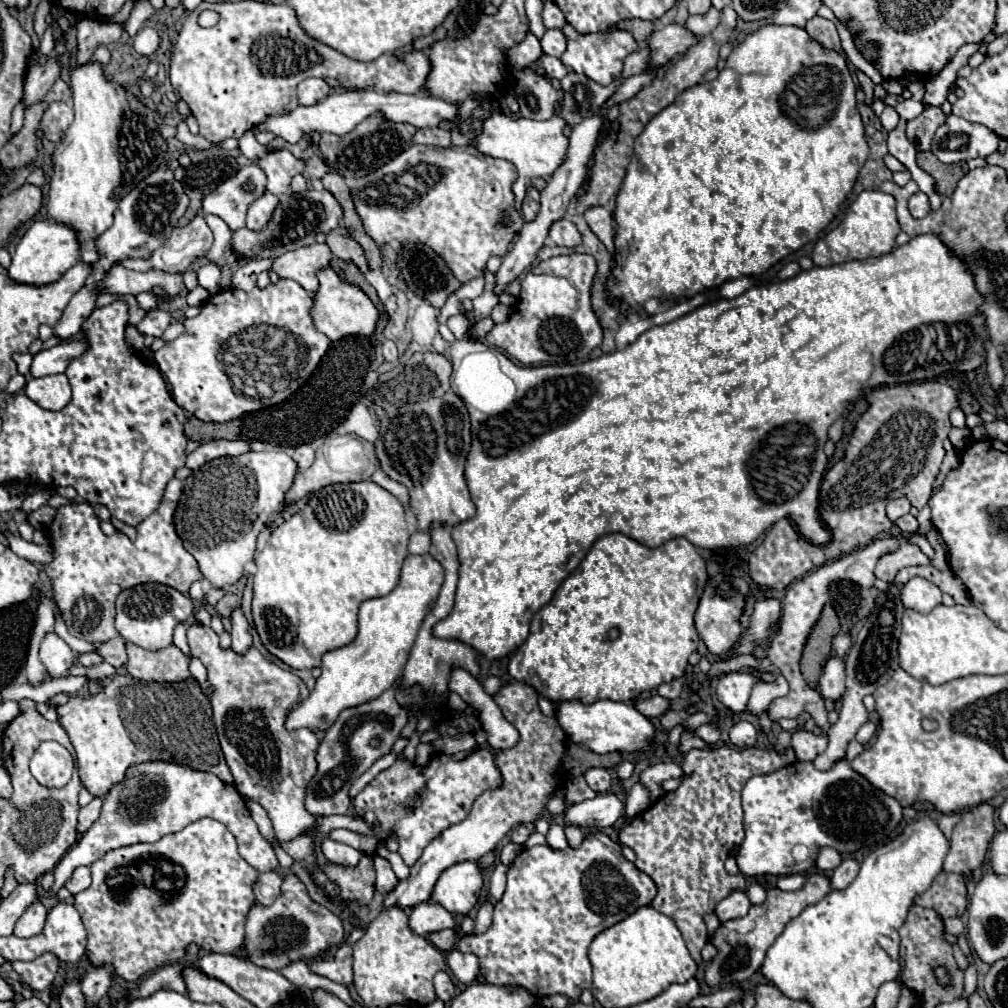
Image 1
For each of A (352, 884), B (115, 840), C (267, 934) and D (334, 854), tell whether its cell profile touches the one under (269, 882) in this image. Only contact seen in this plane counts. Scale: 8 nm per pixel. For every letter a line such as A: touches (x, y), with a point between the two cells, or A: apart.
A: apart
B: touches (267, 871)
C: touches (275, 898)
D: apart

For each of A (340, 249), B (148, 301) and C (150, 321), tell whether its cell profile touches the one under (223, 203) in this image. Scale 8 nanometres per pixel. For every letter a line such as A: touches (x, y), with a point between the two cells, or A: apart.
A: apart
B: apart
C: apart

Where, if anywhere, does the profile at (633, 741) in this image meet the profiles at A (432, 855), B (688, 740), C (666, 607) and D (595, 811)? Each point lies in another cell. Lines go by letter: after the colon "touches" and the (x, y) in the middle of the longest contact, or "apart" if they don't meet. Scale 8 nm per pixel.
A: touches (561, 728)
B: apart
C: touches (595, 701)
D: apart

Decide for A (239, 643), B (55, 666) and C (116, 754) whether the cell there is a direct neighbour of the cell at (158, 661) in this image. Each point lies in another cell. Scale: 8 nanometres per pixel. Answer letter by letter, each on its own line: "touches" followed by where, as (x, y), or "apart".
A: apart
B: apart
C: touches (156, 681)

